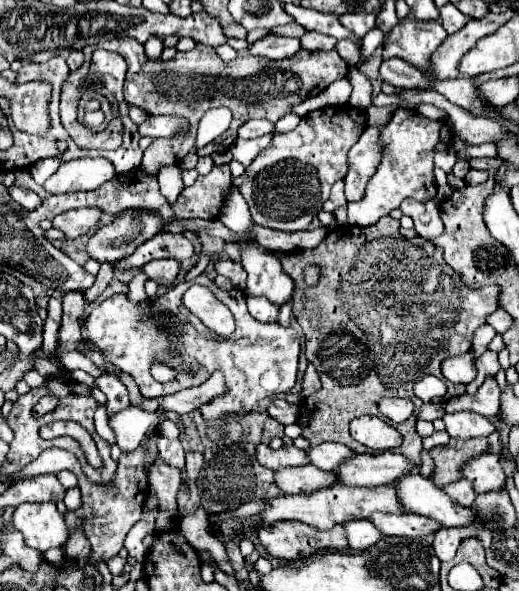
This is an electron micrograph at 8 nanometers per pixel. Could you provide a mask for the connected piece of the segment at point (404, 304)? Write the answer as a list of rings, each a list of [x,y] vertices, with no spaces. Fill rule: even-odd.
[[[382,217],[376,225],[364,229],[340,225],[332,229],[316,249],[278,253],[278,259],[284,271],[296,283],[292,311],[296,315],[296,321],[304,327],[306,357],[316,367],[322,381],[322,389],[312,397],[314,403],[308,417],[306,417],[306,399],[302,403],[298,417],[298,425],[302,427],[302,437],[306,437],[310,445],[336,441],[348,445],[354,453],[366,453],[366,447],[350,437],[348,425],[354,417],[376,415],[404,435],[403,442],[396,451],[404,455],[410,463],[420,465],[422,438],[417,434],[415,426],[423,401],[412,393],[414,383],[410,377],[404,377],[404,369],[408,369],[408,365],[420,365],[424,371],[442,377],[440,361],[450,355],[466,353],[470,349],[474,331],[482,323],[486,323],[486,317],[492,311],[498,309],[498,301],[496,301],[498,287],[480,287],[480,289],[466,287],[462,279],[458,279],[458,273],[450,269],[448,263],[442,259],[440,247],[418,237],[404,239],[392,227],[400,227],[392,217]],[[306,263],[316,263],[322,267],[322,279],[314,289],[308,287],[302,277]],[[384,397],[410,399],[415,407],[413,415],[404,423],[394,423],[386,415],[380,415],[378,401]]]

